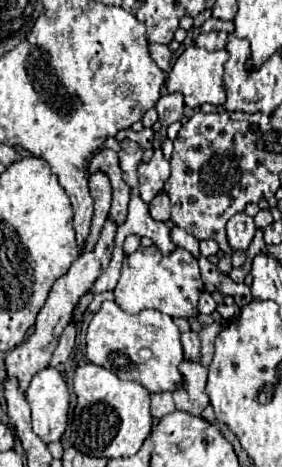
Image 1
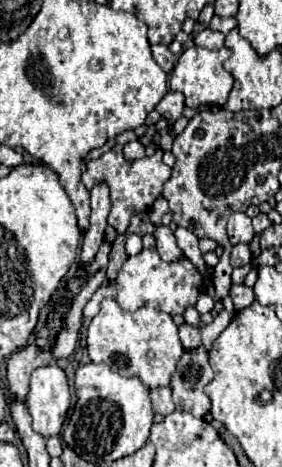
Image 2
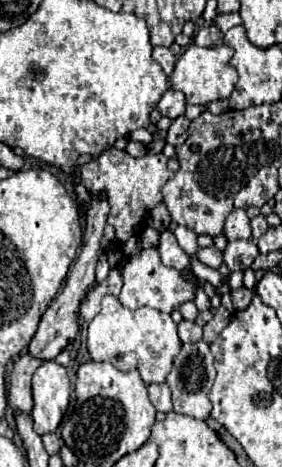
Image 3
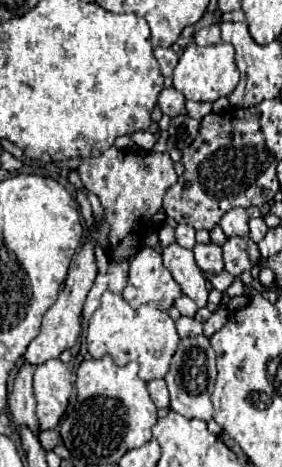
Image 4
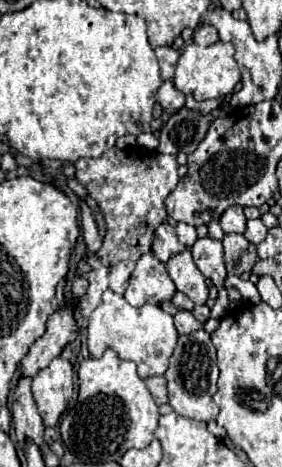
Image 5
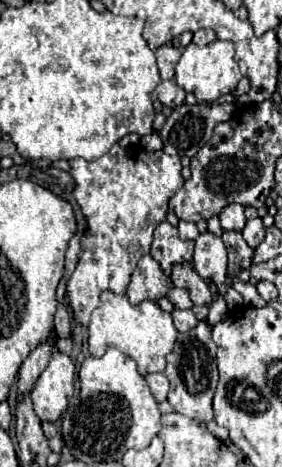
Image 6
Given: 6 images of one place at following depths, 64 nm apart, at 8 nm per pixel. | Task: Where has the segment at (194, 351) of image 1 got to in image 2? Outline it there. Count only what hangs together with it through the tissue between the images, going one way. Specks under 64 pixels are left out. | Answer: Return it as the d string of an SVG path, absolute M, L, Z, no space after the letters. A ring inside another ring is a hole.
M188 324L180 326L180 342L182 346L190 352L190 350L196 350L200 346L200 330L198 328L192 328Z

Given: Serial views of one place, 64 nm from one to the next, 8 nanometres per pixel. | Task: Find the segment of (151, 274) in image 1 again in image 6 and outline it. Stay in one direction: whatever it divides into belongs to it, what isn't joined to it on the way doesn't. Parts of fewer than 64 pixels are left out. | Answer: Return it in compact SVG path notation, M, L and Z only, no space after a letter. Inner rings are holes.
M148 254L138 262L138 266L130 278L126 296L132 304L140 304L144 300L154 302L154 300L166 296L170 290L172 290L170 278L162 272L160 264Z

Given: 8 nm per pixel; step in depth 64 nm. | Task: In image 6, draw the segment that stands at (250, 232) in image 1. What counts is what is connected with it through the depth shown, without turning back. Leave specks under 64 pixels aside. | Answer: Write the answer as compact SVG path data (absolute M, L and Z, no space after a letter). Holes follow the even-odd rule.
M230 204L228 208L224 208L224 212L220 212L220 224L224 230L242 232L242 228L246 224L244 206L242 204Z

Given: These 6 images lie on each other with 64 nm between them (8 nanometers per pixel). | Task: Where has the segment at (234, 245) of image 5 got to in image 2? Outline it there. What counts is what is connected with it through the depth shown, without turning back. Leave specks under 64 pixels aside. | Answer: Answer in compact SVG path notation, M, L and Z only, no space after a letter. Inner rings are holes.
M238 244L238 246L234 246L232 248L232 256L230 256L230 264L234 266L234 268L238 268L238 266L244 266L244 264L248 264L250 262L250 246L248 244Z

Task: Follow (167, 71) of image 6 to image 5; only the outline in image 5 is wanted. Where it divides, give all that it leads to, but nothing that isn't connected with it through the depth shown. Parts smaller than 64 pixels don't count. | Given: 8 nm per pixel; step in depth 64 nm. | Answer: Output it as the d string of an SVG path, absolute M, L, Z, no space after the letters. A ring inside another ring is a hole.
M160 46L160 48L156 48L156 56L160 62L162 76L168 76L168 80L170 80L174 76L174 68L176 68L180 54L172 46Z

